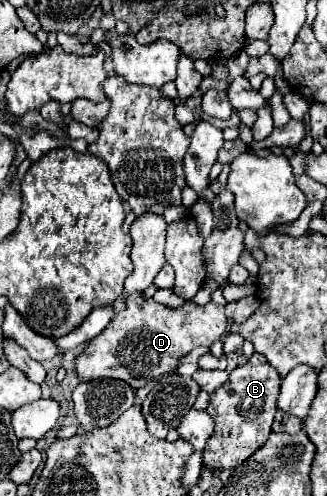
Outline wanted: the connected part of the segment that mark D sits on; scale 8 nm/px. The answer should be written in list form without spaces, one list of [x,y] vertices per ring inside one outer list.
[[[140,293],[130,295],[126,309],[116,315],[108,327],[94,339],[76,359],[76,371],[82,379],[124,379],[134,389],[144,387],[148,381],[156,381],[166,373],[176,371],[180,359],[192,349],[220,341],[228,325],[224,307],[214,301],[206,305],[196,305],[184,301],[182,307],[166,307],[154,299],[144,301]]]

